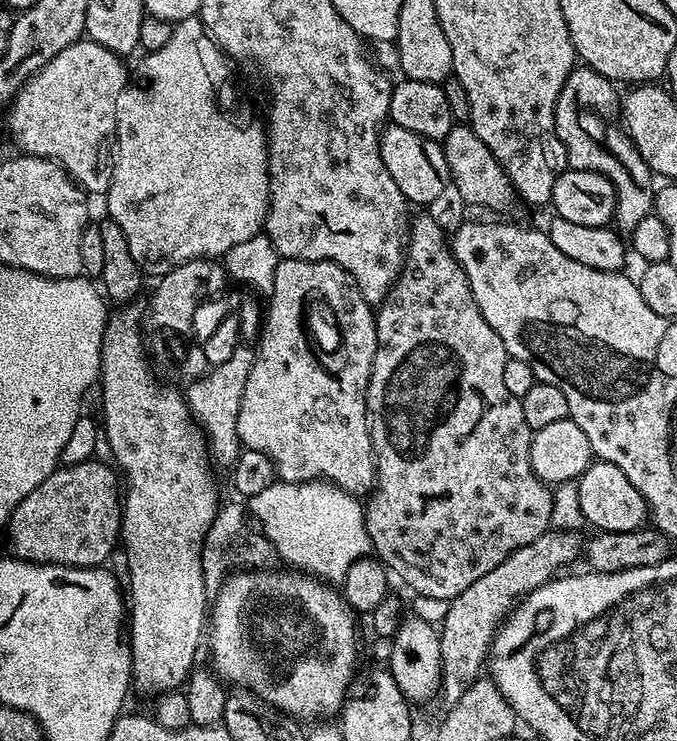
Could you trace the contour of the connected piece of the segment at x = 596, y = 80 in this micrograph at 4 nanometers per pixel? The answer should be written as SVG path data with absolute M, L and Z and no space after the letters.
M587 66L573 67L572 73L566 78L566 82L562 86L562 90L558 94L558 102L556 103L556 133L562 142L562 146L568 155L568 168L582 170L583 172L597 172L602 174L613 186L616 191L616 214L614 224L621 233L630 234L634 230L634 226L638 226L638 222L642 222L642 218L650 215L654 208L654 173L646 166L646 162L642 158L642 154L638 154L636 145L632 143L628 133L624 131L622 123L622 96L621 93L616 93L617 85L613 81L606 79L602 74L598 74L594 69Z

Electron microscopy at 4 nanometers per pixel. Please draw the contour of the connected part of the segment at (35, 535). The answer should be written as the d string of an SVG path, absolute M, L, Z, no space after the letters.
M93 458L86 462L78 462L77 464L64 464L63 466L57 467L56 471L50 474L50 478L46 478L46 482L42 482L42 486L30 490L30 494L26 494L26 498L22 498L22 502L13 510L12 516L6 525L6 531L8 531L8 548L12 551L9 553L15 559L29 560L31 564L65 564L66 566L74 566L75 568L99 568L109 563L107 560L111 558L112 551L115 548L117 551L118 541L120 540L122 488L118 483L117 473L111 467L108 469L104 463L105 461L103 459Z

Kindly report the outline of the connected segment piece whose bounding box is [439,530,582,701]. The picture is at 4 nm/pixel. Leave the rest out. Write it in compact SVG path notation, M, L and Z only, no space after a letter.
M549 530L544 532L538 538L534 538L534 542L526 542L526 546L514 550L514 554L510 554L510 558L506 558L506 562L494 566L494 570L490 570L490 574L482 574L482 578L478 578L478 582L466 586L466 590L462 590L462 594L458 594L454 599L447 601L448 613L444 616L444 628L439 629L439 634L440 645L442 646L442 667L444 667L442 692L443 695L448 695L449 701L457 700L481 675L488 658L488 650L492 646L492 637L496 635L496 629L503 624L504 617L524 597L529 596L534 590L538 590L542 585L553 579L557 573L564 570L559 570L559 568L574 563L579 552L581 555L582 540L580 544L580 535L581 533L576 530Z

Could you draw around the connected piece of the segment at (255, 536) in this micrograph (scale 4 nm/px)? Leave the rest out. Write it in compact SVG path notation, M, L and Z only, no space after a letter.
M240 500L233 501L226 505L223 503L219 507L215 520L207 532L203 554L203 578L204 586L210 592L217 591L233 571L272 570L280 562L277 548L251 523L247 505Z

